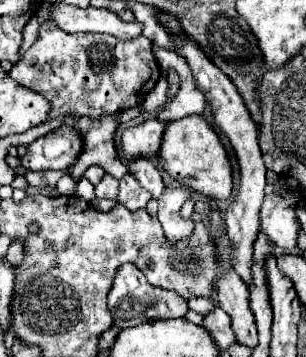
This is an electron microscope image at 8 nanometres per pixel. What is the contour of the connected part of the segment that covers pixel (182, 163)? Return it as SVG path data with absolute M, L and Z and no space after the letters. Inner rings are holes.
M186 116L182 120L168 122L158 152L158 164L180 186L188 186L214 200L226 200L232 192L232 168L228 154L218 134L202 116Z

